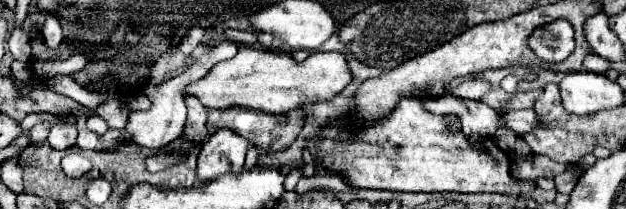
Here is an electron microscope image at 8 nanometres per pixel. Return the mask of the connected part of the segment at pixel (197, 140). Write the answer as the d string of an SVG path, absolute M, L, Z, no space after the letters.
M186 97L186 107L188 107L188 119L182 131L182 139L190 141L192 145L200 145L208 137L206 109L194 97Z

